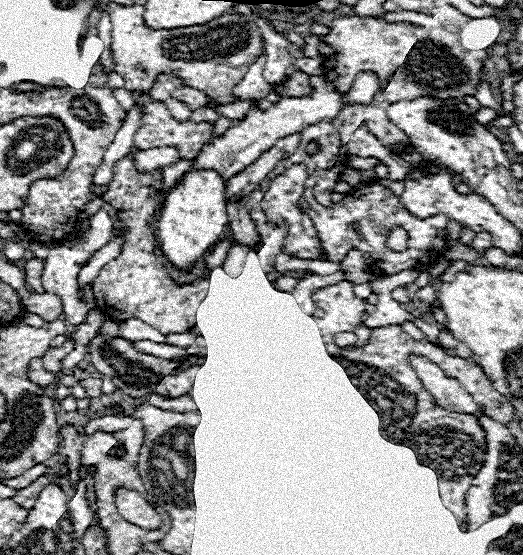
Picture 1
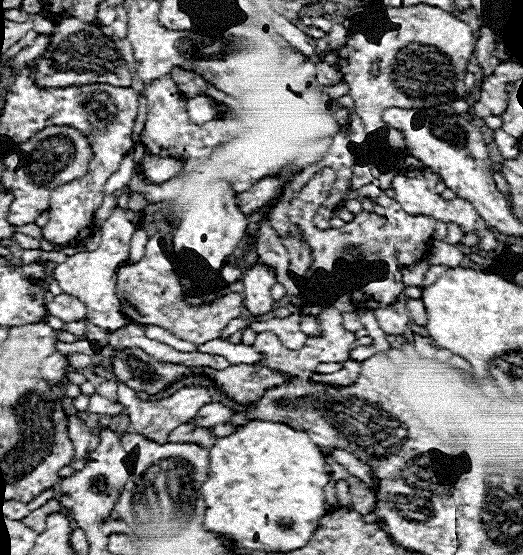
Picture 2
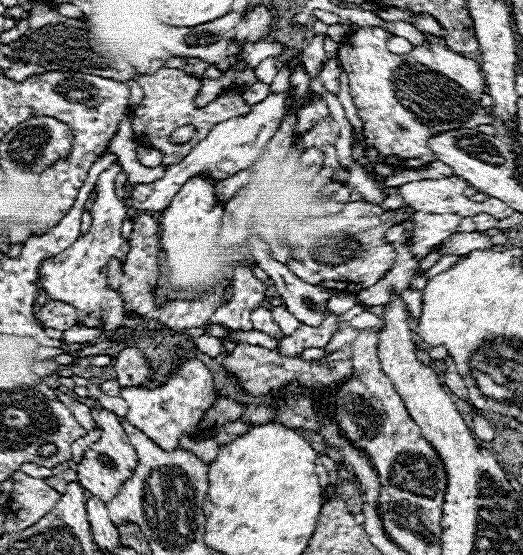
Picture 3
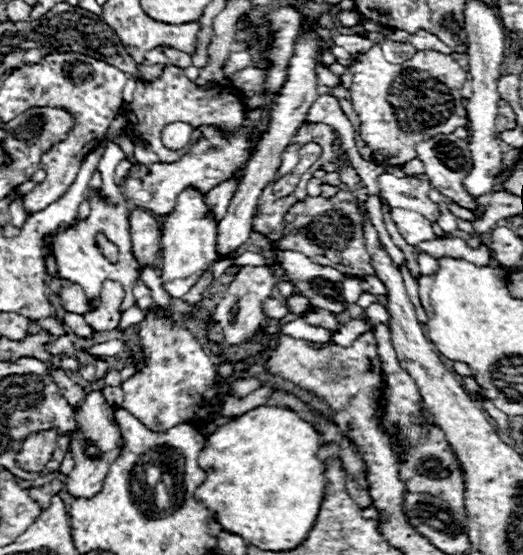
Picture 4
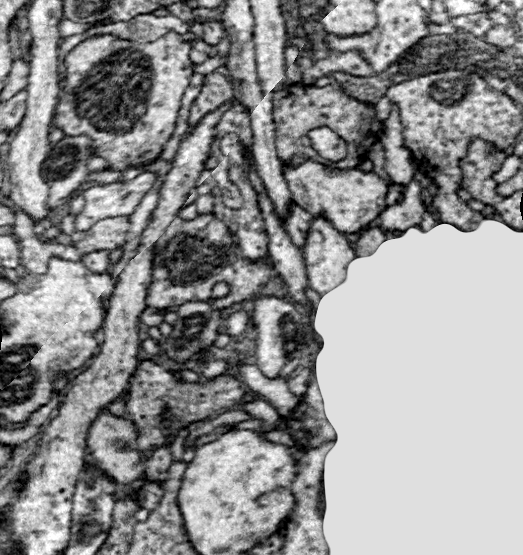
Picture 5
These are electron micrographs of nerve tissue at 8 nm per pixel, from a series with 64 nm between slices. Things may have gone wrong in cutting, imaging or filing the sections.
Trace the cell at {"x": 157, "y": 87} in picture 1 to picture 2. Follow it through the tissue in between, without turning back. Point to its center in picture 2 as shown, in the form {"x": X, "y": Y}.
{"x": 190, "y": 83}

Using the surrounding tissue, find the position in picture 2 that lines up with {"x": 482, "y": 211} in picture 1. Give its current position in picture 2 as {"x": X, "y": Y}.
{"x": 466, "y": 214}

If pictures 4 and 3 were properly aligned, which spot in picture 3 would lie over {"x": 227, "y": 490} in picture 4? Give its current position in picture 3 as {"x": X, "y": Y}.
{"x": 235, "y": 522}

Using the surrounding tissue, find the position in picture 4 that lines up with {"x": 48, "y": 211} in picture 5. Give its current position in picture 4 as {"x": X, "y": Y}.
{"x": 459, "y": 202}

